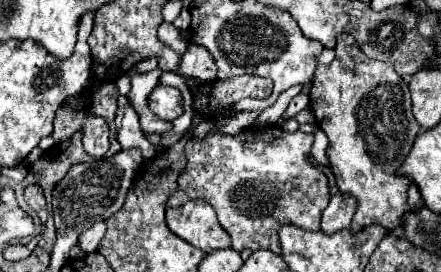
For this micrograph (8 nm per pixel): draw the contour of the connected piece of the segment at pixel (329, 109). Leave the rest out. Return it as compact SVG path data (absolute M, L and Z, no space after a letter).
M348 33L338 35L338 43L334 51L336 51L336 59L314 71L314 79L310 87L310 109L316 117L316 123L330 141L326 149L328 165L336 177L338 191L358 201L350 231L358 233L362 231L362 227L370 227L370 225L380 225L386 231L392 231L404 223L404 213L408 209L406 191L410 183L408 177L396 175L396 169L402 165L404 157L412 149L416 135L420 133L420 125L410 111L410 91L406 81L396 75L390 63L368 59L360 51L352 35Z

